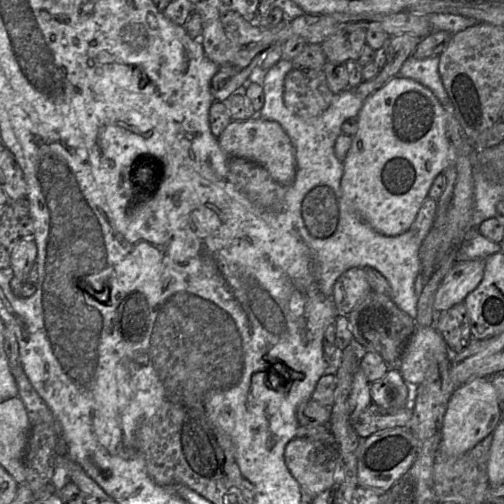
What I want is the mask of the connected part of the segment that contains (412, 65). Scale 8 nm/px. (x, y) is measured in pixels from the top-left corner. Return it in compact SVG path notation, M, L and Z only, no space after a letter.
M435 55L425 59L417 59L409 56L402 64L399 76L413 79L424 85L441 102L442 106L451 103L439 74L440 56Z

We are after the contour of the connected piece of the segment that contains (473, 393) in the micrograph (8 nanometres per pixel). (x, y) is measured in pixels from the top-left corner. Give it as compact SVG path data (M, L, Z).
M478 377L456 388L440 430L439 450L448 456L463 454L492 434L501 420L501 402L489 378Z

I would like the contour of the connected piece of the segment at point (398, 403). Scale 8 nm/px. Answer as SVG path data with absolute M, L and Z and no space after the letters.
M389 368L385 376L370 384L372 402L385 409L406 406L408 388L398 368Z

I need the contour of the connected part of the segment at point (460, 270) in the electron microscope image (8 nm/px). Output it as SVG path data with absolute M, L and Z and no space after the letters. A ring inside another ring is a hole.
M485 259L457 261L439 286L433 307L436 313L465 301L467 295L480 284L485 269Z

